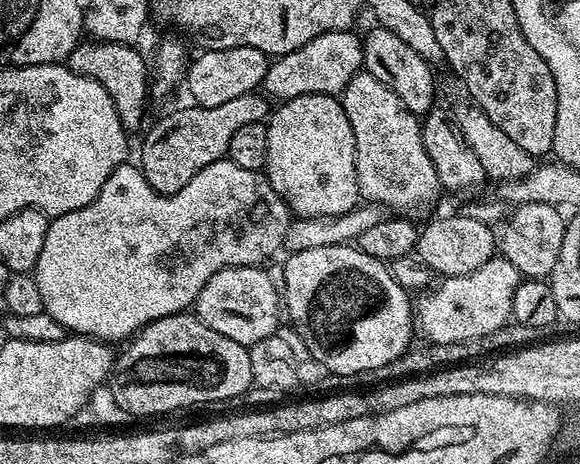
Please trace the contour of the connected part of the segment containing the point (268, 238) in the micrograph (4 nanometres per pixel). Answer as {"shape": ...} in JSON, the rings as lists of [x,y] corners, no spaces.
{"shape":[[[230,159],[210,163],[202,171],[198,171],[180,191],[170,195],[160,194],[147,182],[144,174],[135,164],[132,166],[131,163],[125,163],[113,171],[110,179],[106,179],[106,183],[102,183],[102,191],[98,191],[98,195],[89,205],[78,211],[63,213],[62,216],[49,220],[46,243],[42,243],[42,255],[38,255],[38,263],[34,270],[34,276],[38,283],[38,301],[39,304],[44,304],[41,305],[43,312],[58,319],[58,323],[62,323],[62,327],[69,334],[90,337],[93,341],[105,343],[117,343],[116,341],[124,340],[127,342],[151,321],[191,310],[195,306],[202,287],[206,287],[208,280],[214,275],[218,275],[218,271],[239,265],[263,266],[267,257],[272,257],[279,251],[283,241],[285,244],[293,220],[294,217],[288,205],[278,195],[278,191],[274,191],[274,187],[268,182],[268,178],[263,172],[238,167],[238,163],[234,163]]]}

